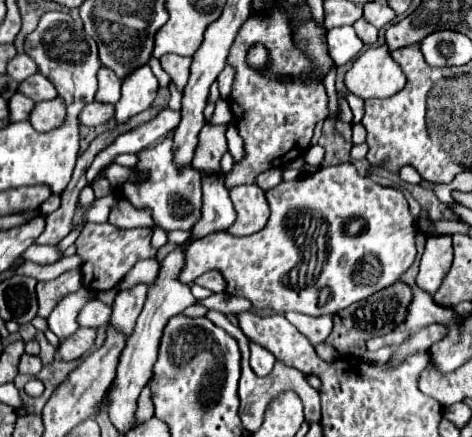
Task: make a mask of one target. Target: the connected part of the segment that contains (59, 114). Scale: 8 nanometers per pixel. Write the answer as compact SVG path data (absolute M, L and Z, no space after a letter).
M57 97L53 101L37 103L29 121L37 131L51 131L51 129L61 127L65 123L65 117L67 117L65 101L61 97Z

